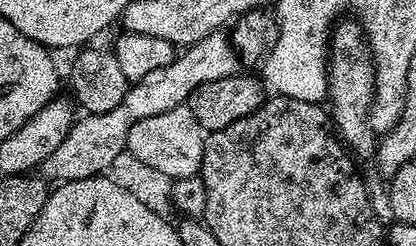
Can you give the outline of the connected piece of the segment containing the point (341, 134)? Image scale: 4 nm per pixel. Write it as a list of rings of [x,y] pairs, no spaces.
[[[340,22],[329,35],[329,58],[327,61],[327,93],[329,96],[329,115],[333,120],[334,130],[338,138],[345,144],[352,156],[374,156],[377,146],[377,136],[367,123],[367,116],[371,113],[371,100],[375,98],[375,59],[371,56],[371,46],[367,44],[367,36],[358,22]]]

